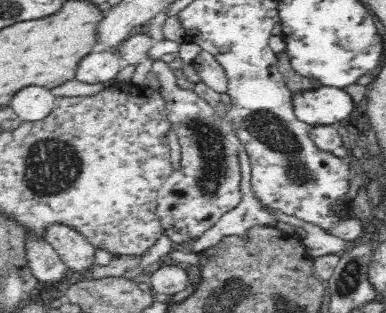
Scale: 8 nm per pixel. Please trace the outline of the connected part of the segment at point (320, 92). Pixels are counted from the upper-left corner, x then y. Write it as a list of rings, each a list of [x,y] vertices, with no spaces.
[[[321,86],[317,90],[308,90],[294,94],[294,113],[299,120],[310,125],[337,125],[339,120],[349,118],[355,104],[353,98],[340,88]]]

